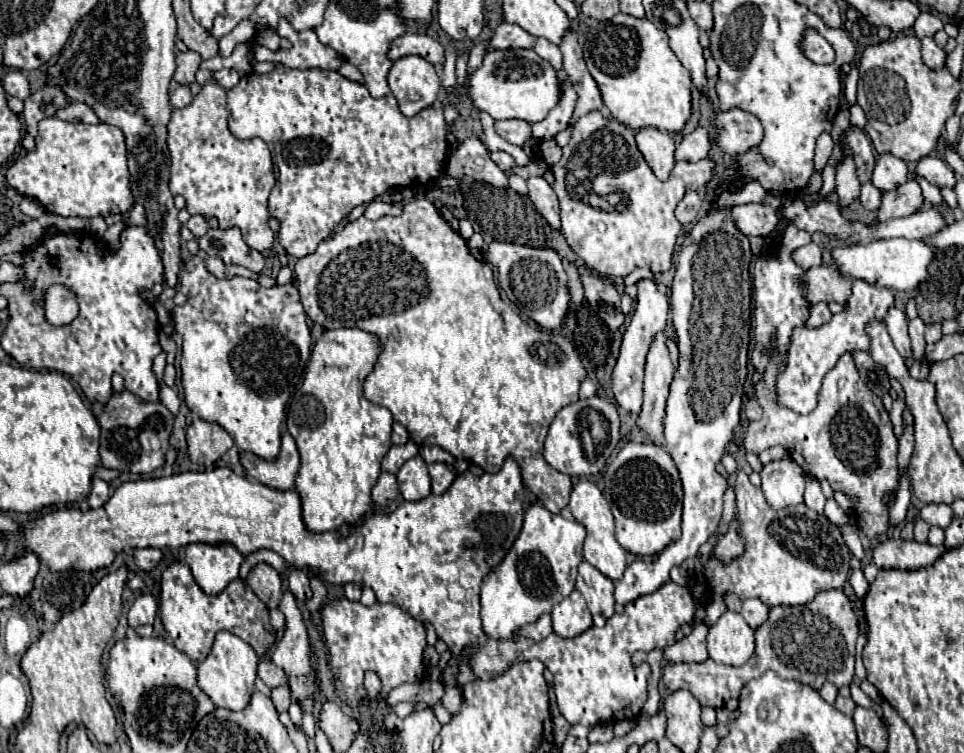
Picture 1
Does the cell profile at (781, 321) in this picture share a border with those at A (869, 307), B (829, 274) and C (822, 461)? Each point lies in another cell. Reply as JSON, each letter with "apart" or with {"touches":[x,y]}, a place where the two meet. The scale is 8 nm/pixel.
{"A":{"touches":[791,338]},"B":{"touches":[805,289]},"C":{"touches":[769,359]}}

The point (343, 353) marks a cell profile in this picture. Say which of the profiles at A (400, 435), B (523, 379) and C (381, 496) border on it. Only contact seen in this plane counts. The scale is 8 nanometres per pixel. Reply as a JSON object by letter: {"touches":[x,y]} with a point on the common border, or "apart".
{"A":{"touches":[391,433]},"B":{"touches":[372,368]},"C":{"touches":[373,487]}}

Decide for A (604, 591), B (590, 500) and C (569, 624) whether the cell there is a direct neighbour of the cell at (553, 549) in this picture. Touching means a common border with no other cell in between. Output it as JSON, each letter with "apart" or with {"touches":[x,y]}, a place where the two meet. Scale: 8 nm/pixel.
{"A":{"touches":[576,573]},"B":{"touches":[585,535]},"C":{"touches":[561,599]}}

